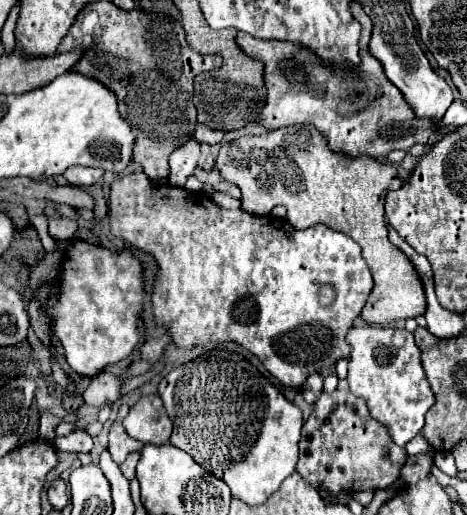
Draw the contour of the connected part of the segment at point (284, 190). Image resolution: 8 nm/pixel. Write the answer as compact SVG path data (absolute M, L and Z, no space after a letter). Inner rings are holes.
M312 125L274 129L272 133L262 133L258 137L242 137L242 147L222 147L216 157L216 169L222 179L234 183L242 191L242 209L252 215L268 215L274 205L284 205L288 209L288 223L296 229L306 229L314 223L324 223L348 237L352 237L362 247L362 257L372 269L374 289L370 293L368 305L362 309L362 319L372 325L388 325L398 319L410 319L424 315L424 285L410 259L388 239L388 227L384 217L384 197L390 189L402 185L398 171L392 163L378 161L374 157L350 157L346 153L336 153L328 147L326 137Z

